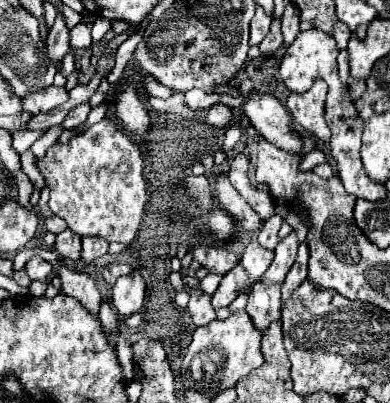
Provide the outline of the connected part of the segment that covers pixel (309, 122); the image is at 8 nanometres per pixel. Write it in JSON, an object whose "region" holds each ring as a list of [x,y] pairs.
{"region":[[[317,80],[317,84],[313,84],[313,88],[309,92],[305,92],[305,96],[297,96],[295,92],[289,94],[285,104],[291,110],[297,126],[311,132],[315,138],[319,138],[323,142],[329,140],[329,128],[323,118],[323,114],[325,114],[325,84],[321,84],[321,80]]]}

